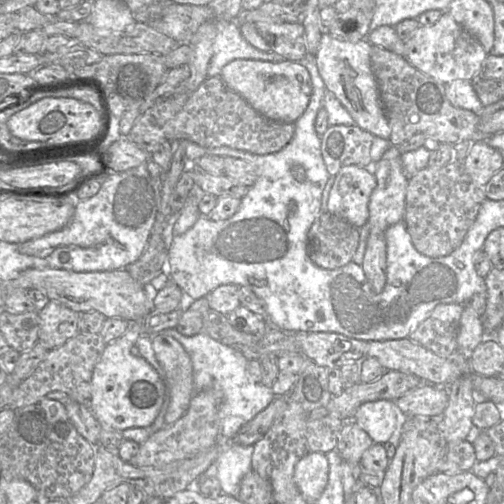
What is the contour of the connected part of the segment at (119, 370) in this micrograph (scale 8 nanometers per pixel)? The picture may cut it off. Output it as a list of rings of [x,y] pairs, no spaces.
[[[127,320],[127,331],[108,343],[97,361],[91,380],[90,409],[102,428],[123,431],[149,428],[163,402],[163,384],[155,369],[140,355],[135,344],[142,335],[142,322]]]

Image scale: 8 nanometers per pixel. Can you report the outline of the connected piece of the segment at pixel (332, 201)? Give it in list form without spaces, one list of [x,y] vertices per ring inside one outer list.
[[[373,166],[342,167],[335,176],[329,192],[326,211],[356,228],[361,228],[368,222],[368,204],[375,187],[376,177],[373,174]]]

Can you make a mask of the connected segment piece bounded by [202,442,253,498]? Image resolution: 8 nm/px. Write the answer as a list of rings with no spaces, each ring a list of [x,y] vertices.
[[[228,442],[202,477],[216,479],[222,493],[237,498],[242,478],[252,470],[252,453],[253,445],[242,446]]]

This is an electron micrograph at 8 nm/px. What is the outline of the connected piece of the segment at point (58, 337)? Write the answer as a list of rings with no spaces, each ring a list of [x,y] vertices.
[[[48,301],[39,311],[39,317],[38,344],[41,344],[48,351],[63,345],[78,334],[79,313],[57,301]]]

